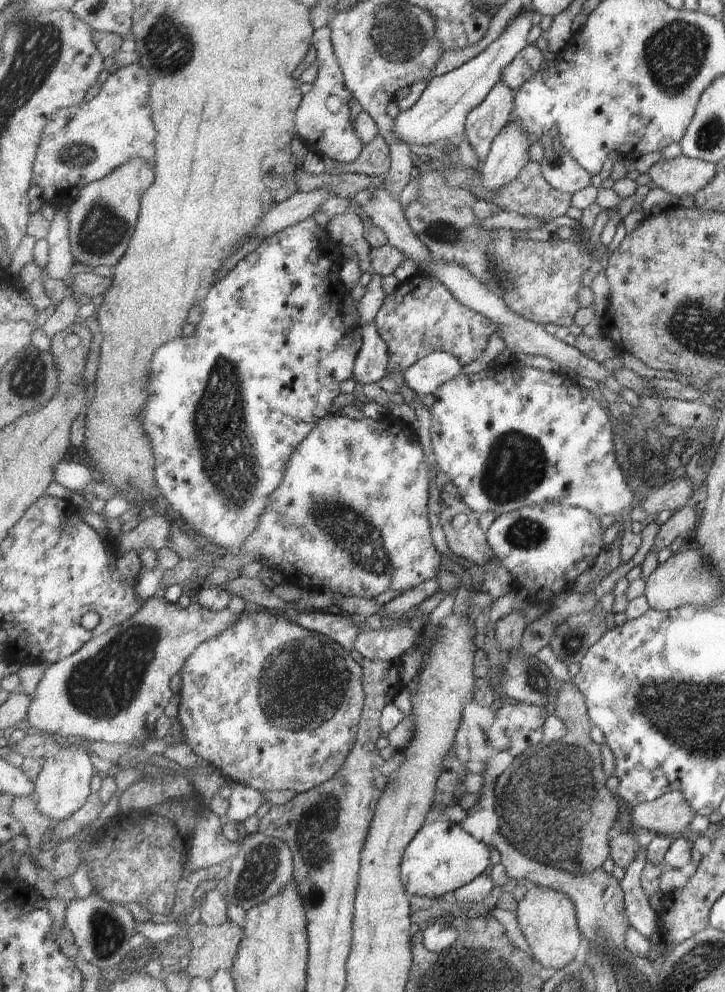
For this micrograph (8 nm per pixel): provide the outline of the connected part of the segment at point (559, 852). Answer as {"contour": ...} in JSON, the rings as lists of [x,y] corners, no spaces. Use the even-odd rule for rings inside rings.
{"contour":[[[572,682],[564,683],[558,698],[555,714],[567,724],[568,736],[560,742],[546,741],[530,748],[506,770],[506,774],[498,782],[496,810],[502,821],[501,832],[516,848],[542,863],[580,876],[603,869],[612,856],[608,832],[618,820],[620,804],[616,798],[618,794],[608,788],[609,776],[604,768],[602,747],[592,738],[592,730],[596,724],[592,720],[587,696]]]}

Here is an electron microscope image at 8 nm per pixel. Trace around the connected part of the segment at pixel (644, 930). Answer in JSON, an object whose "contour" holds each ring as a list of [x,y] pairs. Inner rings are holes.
{"contour":[[[641,846],[634,864],[626,870],[620,886],[626,897],[626,916],[646,938],[652,940],[660,932],[659,913],[652,908],[650,898],[642,888],[642,869],[648,859],[648,847]]]}

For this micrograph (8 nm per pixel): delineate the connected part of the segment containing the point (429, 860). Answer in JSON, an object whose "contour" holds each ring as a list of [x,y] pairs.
{"contour":[[[446,818],[427,824],[420,834],[408,845],[407,854],[403,858],[403,880],[411,895],[442,898],[482,876],[492,866],[492,848],[488,843],[472,836],[462,823],[449,822]]]}

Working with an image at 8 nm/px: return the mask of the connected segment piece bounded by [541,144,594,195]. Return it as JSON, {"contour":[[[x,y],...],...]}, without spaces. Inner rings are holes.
{"contour":[[[564,145],[562,152],[548,150],[545,152],[542,168],[547,179],[556,188],[568,194],[576,194],[588,186],[592,186],[594,175],[584,165],[572,156],[570,150]]]}

